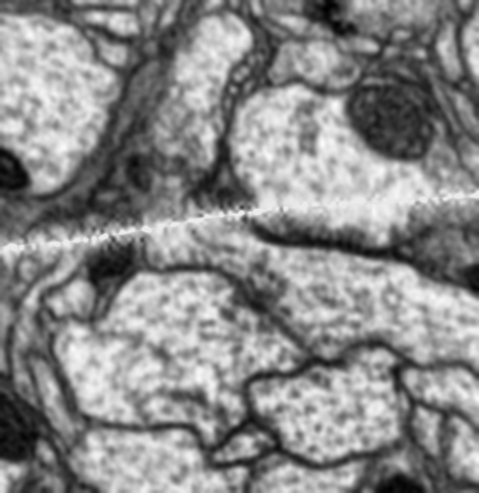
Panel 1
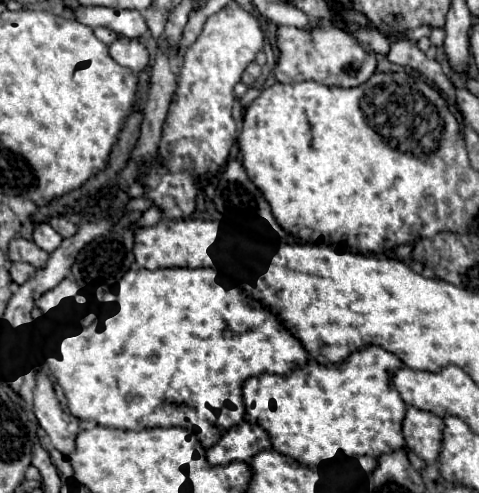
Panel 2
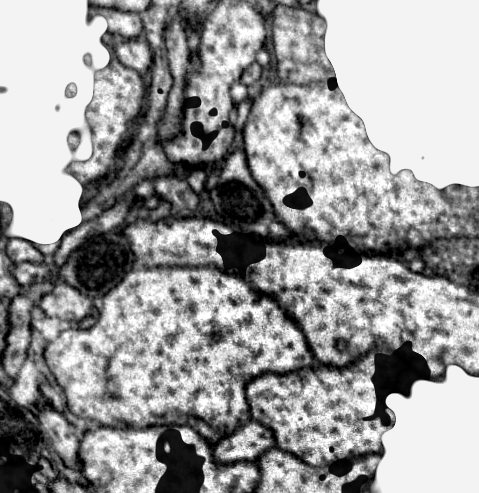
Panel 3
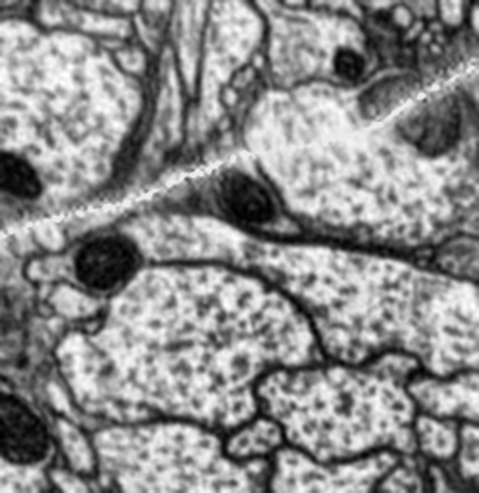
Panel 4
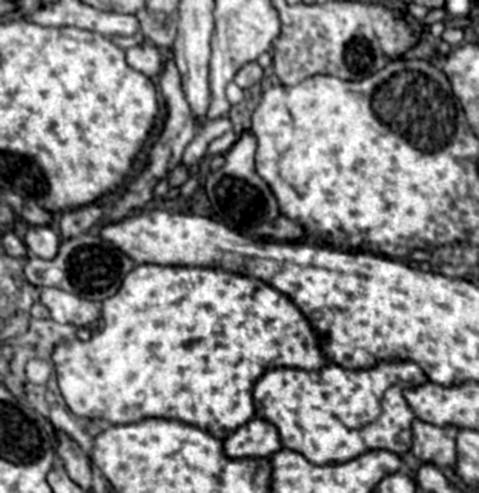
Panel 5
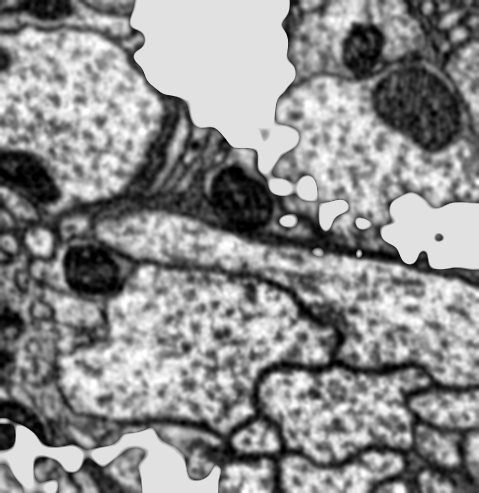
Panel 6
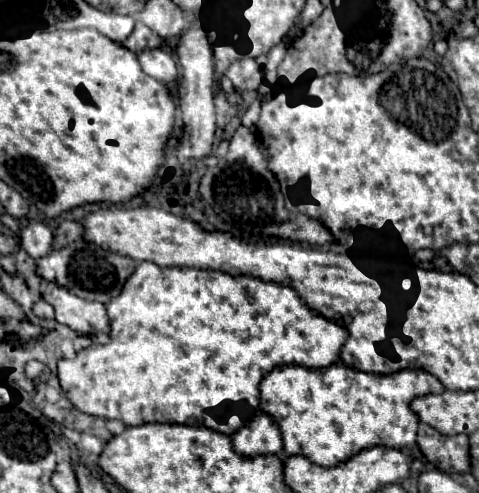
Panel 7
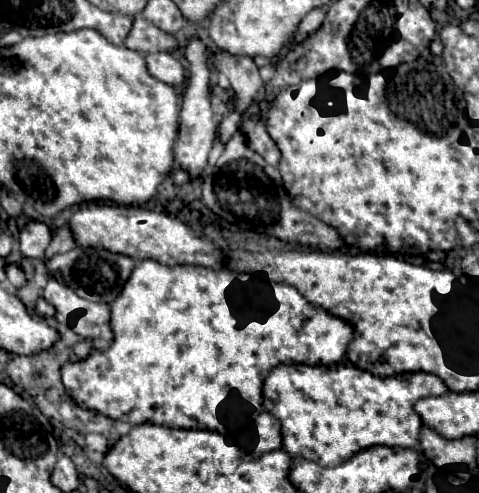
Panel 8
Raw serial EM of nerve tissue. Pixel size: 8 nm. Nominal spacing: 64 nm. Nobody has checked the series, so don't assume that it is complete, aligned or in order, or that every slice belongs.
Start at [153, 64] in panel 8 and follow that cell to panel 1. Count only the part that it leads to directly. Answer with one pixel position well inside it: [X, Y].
[116, 53]

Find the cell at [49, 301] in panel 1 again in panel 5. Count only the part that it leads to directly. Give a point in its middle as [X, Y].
[66, 308]

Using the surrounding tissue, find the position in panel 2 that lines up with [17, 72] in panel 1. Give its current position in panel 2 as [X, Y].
[26, 72]

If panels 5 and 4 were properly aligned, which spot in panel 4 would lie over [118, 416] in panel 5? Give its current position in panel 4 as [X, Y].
[124, 413]

